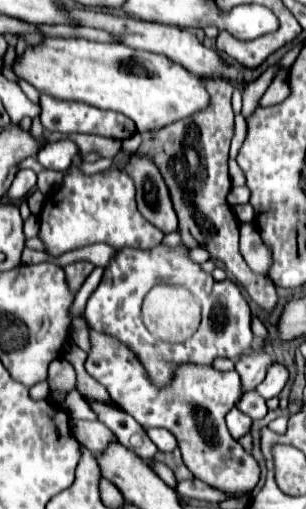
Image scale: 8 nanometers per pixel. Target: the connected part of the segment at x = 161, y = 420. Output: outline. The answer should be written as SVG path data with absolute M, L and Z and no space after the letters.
M89 328L91 350L85 370L101 382L111 400L129 412L143 428L167 428L179 442L185 466L205 484L223 492L251 492L261 476L257 460L231 438L225 426L225 414L241 396L241 380L237 372L221 372L203 364L179 364L167 386L155 386L133 350L115 336Z

